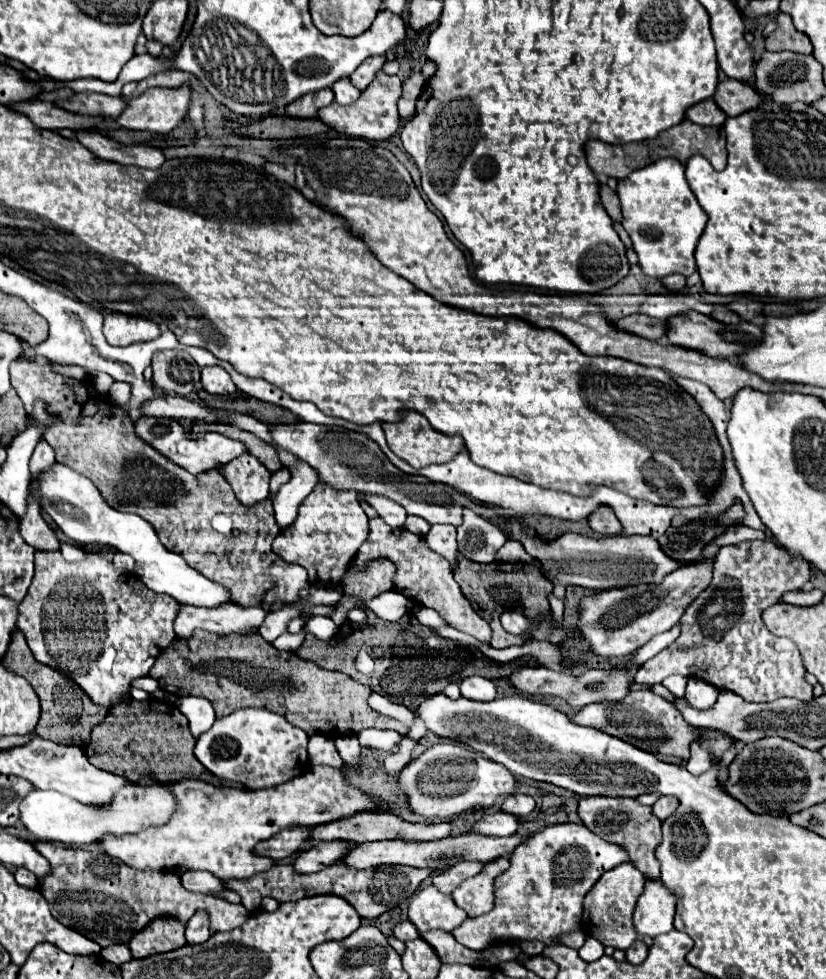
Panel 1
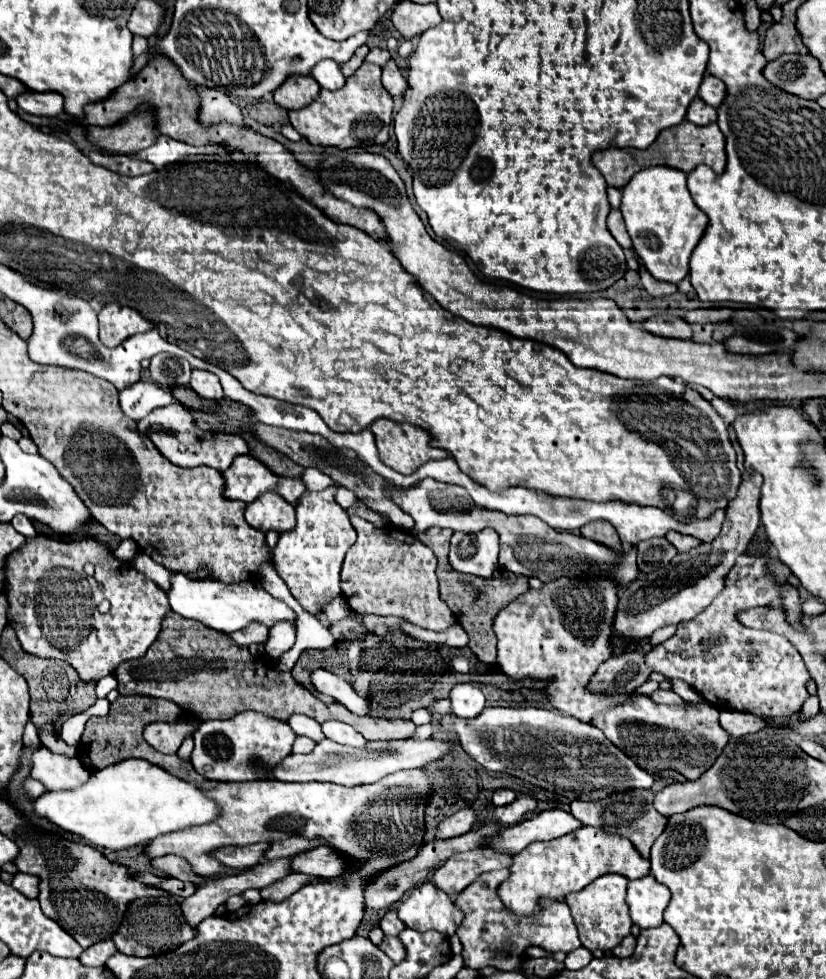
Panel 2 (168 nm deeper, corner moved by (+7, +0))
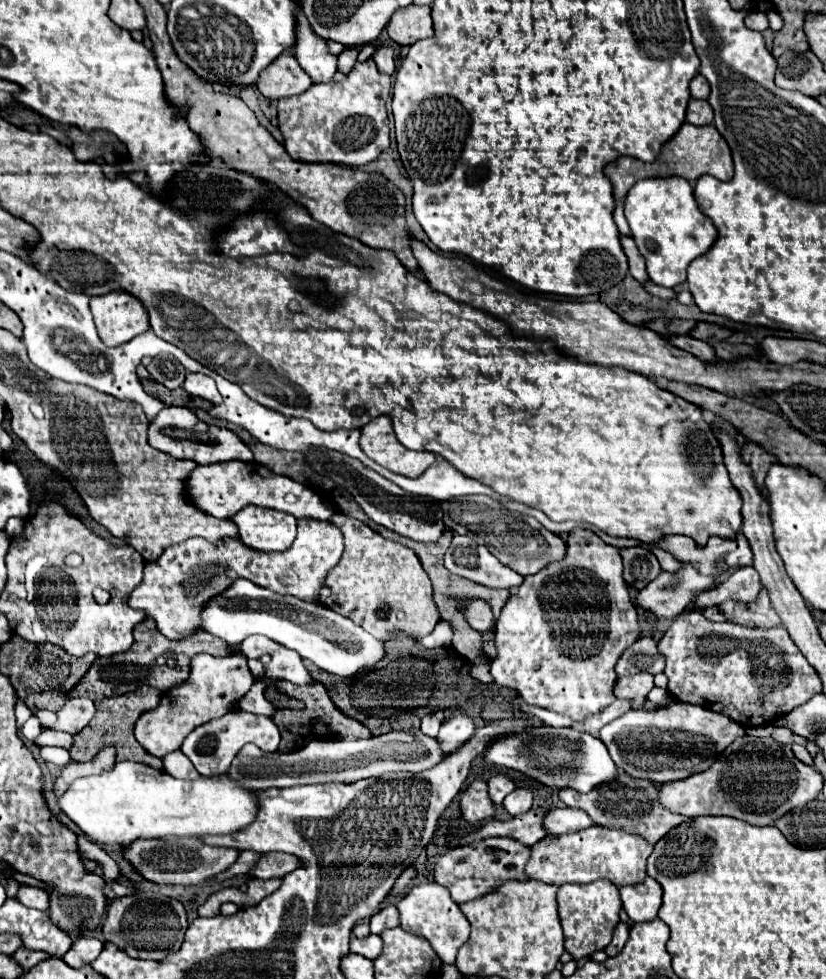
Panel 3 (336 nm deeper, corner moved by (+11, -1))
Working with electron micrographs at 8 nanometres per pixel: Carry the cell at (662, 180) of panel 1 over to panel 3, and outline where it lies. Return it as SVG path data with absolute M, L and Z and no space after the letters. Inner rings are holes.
M681 177L637 181L625 197L625 219L639 253L645 257L649 279L663 287L685 283L687 265L703 255L717 239L713 221L699 211L693 199L691 183Z

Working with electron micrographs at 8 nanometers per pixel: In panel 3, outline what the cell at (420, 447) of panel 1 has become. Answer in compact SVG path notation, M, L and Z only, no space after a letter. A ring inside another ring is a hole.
M383 415L375 417L361 429L361 449L381 467L411 479L419 477L429 465L435 463L435 453L411 451L403 447L393 433L391 421Z

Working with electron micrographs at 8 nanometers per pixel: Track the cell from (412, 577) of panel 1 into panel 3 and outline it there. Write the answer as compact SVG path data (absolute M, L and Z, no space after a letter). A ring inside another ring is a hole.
M335 513L331 517L331 523L335 523L343 531L345 551L343 551L341 561L327 575L325 587L321 589L321 603L341 615L347 615L359 627L363 627L373 637L383 639L383 641L389 639L391 631L403 631L415 639L429 635L441 617L439 617L437 605L431 595L431 581L429 581L419 557L415 555L415 551L397 541L381 537L377 531L369 529L365 523L361 523L353 517Z

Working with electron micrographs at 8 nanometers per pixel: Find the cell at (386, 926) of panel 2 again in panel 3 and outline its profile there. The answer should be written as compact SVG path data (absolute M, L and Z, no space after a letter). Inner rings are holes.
M393 905L383 907L379 913L371 917L371 933L375 935L381 935L385 929L393 929L393 927L399 927L399 911Z

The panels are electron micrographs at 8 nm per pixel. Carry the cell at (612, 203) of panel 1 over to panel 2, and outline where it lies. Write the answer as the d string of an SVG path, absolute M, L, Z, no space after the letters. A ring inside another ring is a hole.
M611 210L609 218L607 218L607 226L609 226L609 232L613 234L613 238L621 244L621 248L625 248L625 250L633 248L631 238L629 238L629 234L625 230L625 224L623 224L623 216L621 216L619 210Z

